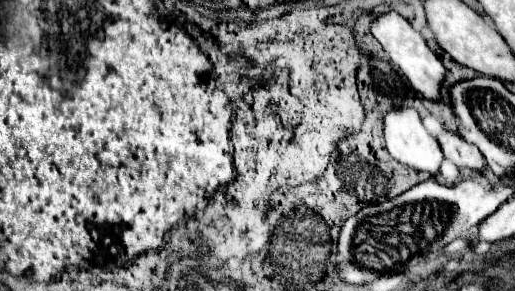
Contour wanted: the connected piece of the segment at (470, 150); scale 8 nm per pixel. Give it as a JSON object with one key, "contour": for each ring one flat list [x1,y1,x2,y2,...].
{"contour":[[444,131,438,135,438,143,444,157,448,157,458,169,470,169,476,173,482,173,486,169,486,161,478,147,464,141,458,133]]}

